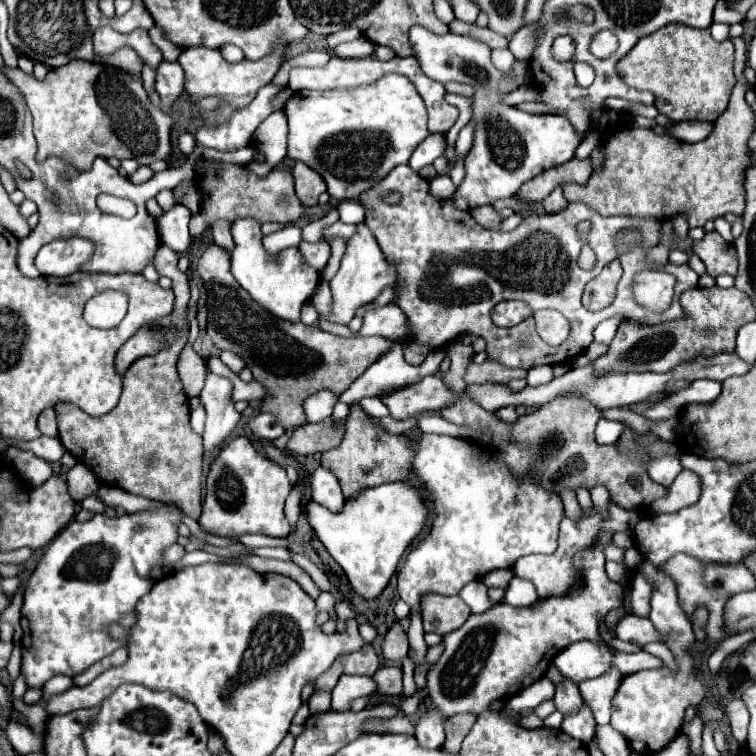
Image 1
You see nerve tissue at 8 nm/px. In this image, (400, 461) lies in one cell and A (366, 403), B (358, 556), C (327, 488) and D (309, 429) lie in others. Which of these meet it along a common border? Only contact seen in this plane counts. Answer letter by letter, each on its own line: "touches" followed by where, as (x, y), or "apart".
A: touches (364, 410)
B: touches (377, 485)
C: touches (337, 480)
D: touches (340, 442)

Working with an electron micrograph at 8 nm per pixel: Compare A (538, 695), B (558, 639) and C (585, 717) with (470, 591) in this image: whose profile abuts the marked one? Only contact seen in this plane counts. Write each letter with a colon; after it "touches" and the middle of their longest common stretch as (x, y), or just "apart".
A: apart
B: touches (483, 612)
C: apart

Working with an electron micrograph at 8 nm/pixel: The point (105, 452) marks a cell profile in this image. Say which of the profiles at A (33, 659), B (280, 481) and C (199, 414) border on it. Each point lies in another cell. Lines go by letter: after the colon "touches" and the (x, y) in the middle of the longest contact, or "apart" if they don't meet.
A: touches (173, 502)
B: touches (202, 507)
C: touches (192, 426)

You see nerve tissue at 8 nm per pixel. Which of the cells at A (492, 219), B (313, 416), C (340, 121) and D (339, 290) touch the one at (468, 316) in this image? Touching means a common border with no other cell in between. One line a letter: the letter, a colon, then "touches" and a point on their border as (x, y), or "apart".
A: touches (480, 224)
B: apart
C: touches (381, 179)
D: touches (382, 252)

